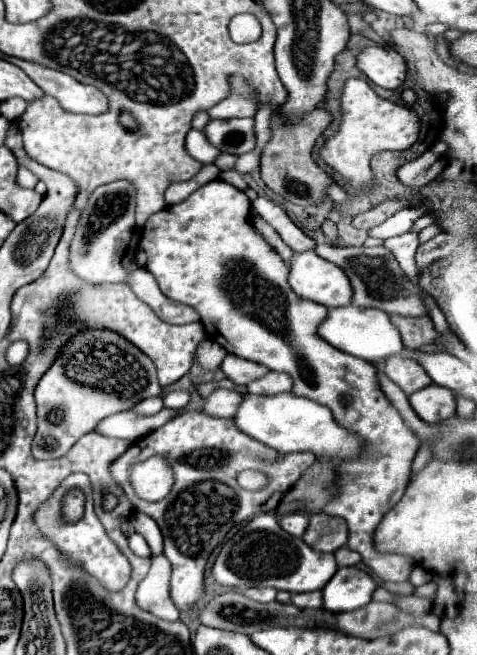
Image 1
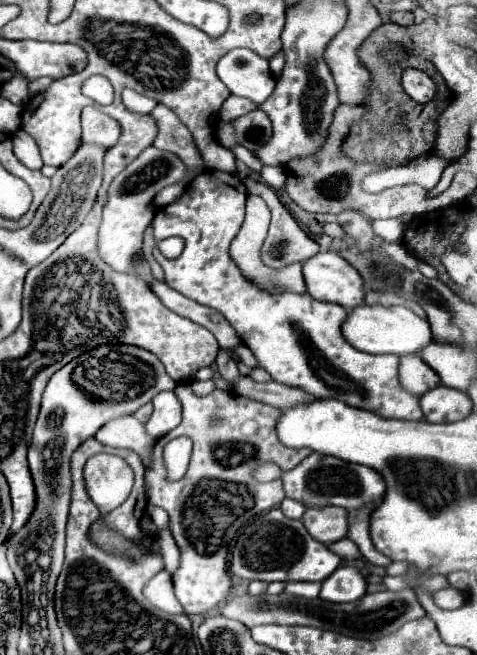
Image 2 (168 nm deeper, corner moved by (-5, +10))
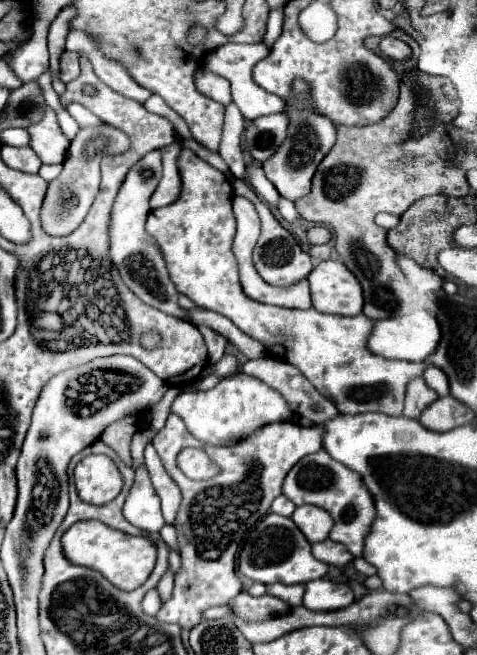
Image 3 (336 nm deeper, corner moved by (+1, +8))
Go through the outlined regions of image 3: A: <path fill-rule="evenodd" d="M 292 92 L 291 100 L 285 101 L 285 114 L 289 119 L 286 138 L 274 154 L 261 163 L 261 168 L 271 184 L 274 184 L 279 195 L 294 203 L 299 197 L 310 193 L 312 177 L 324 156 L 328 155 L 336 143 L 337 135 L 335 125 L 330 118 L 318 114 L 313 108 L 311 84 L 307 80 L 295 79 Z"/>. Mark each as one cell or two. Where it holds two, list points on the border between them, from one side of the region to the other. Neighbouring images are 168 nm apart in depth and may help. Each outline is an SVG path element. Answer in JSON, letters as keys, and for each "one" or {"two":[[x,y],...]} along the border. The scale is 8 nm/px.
{"A":"one"}

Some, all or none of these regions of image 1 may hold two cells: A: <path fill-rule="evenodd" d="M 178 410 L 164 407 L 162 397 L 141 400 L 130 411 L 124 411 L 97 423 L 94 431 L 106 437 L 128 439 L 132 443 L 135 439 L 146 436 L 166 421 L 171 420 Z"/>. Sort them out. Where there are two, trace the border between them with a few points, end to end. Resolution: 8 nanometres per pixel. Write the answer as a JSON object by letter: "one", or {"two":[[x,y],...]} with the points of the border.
{"A":{"two":[[164,407],[157,413],[146,416],[138,415],[131,411]]}}

